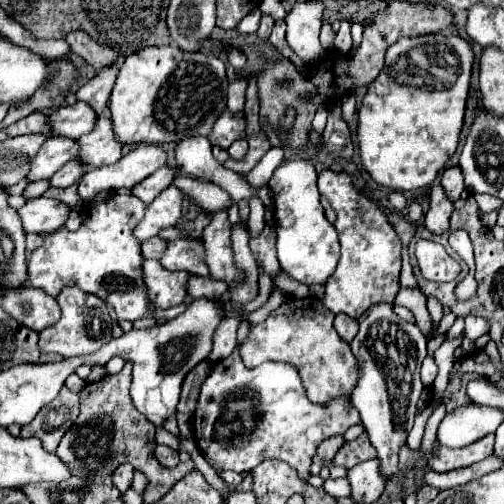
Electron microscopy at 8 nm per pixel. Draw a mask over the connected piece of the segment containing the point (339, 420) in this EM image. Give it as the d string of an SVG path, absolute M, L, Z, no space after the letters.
M244 223L232 225L230 239L234 263L244 273L244 279L240 283L230 283L228 291L236 307L234 315L242 317L242 321L238 327L236 349L230 357L212 365L212 371L200 389L192 419L194 441L202 457L216 469L216 473L246 473L260 465L264 459L280 459L296 469L302 479L308 479L318 443L336 433L346 433L346 429L352 425L358 425L360 413L356 413L348 397L336 397L328 401L328 405L312 405L294 365L266 361L254 369L244 367L240 345L244 337L248 337L248 327L252 325L240 307L258 295L258 265L248 247L250 235Z

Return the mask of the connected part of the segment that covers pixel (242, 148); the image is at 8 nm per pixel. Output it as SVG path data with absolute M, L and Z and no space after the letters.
M238 139L238 141L234 141L234 143L230 145L230 149L228 149L229 155L236 160L243 159L246 155L246 151L248 151L248 143L246 143L244 139Z

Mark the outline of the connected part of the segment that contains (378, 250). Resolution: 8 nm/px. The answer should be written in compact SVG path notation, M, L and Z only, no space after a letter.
M324 169L318 175L318 191L322 197L330 201L338 219L334 223L340 235L342 255L334 275L326 281L326 293L322 303L332 313L348 313L350 317L362 315L370 305L382 301L394 301L400 289L400 253L402 243L398 233L394 231L392 223L384 209L362 195L356 187L352 187L348 173L334 173Z

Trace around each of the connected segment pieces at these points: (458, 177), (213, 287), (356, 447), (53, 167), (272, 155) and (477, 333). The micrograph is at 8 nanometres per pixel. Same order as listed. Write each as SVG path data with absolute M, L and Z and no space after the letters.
M448 167L442 175L442 187L446 191L446 197L454 203L460 193L464 191L464 177L462 177L462 171L460 167Z
M190 277L188 281L188 295L198 299L198 297L220 297L226 291L226 283L224 281L216 281L212 277Z
M360 435L354 441L348 441L342 445L342 449L336 453L336 457L332 459L334 465L344 465L344 467L354 467L362 461L374 459L376 457L376 449L372 447L372 443L368 441L366 435Z
M56 135L48 137L32 161L28 179L30 181L50 179L60 167L76 159L78 153L80 153L80 145L76 145L76 139L56 137Z
M270 147L270 151L260 159L260 163L246 175L250 185L266 185L274 173L274 169L282 163L282 159L284 159L284 149Z
M468 315L466 319L466 327L464 327L464 335L468 337L468 339L478 339L478 337L482 337L484 333L488 333L488 323L482 319L482 317L476 317L476 315Z

